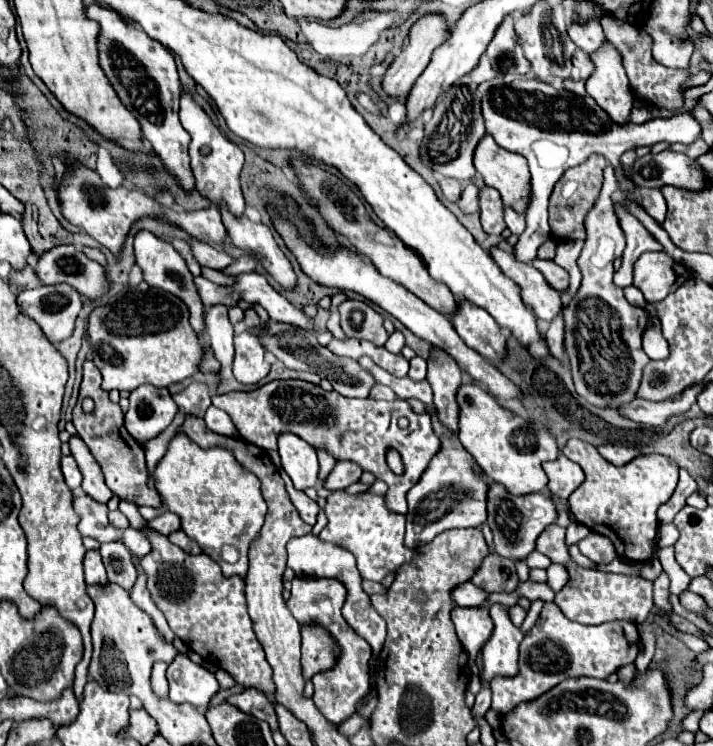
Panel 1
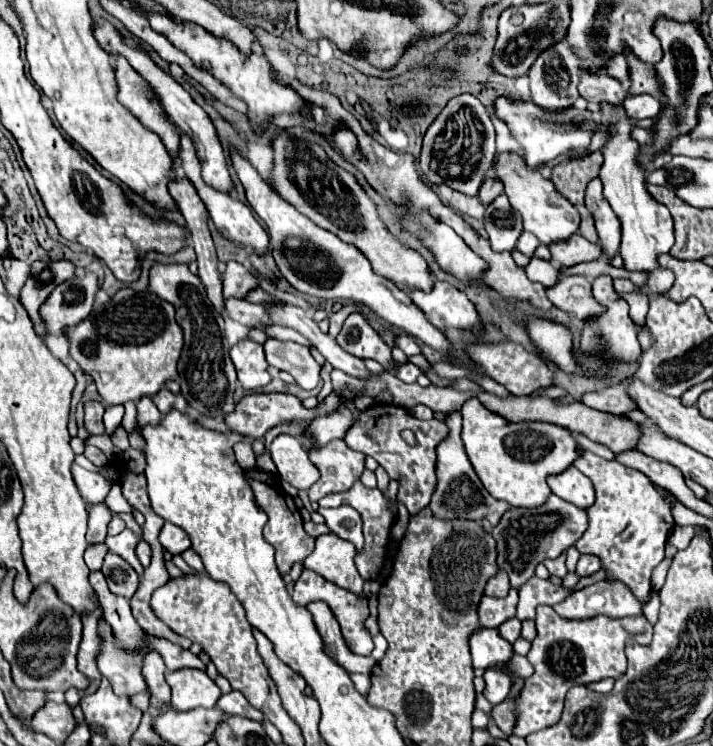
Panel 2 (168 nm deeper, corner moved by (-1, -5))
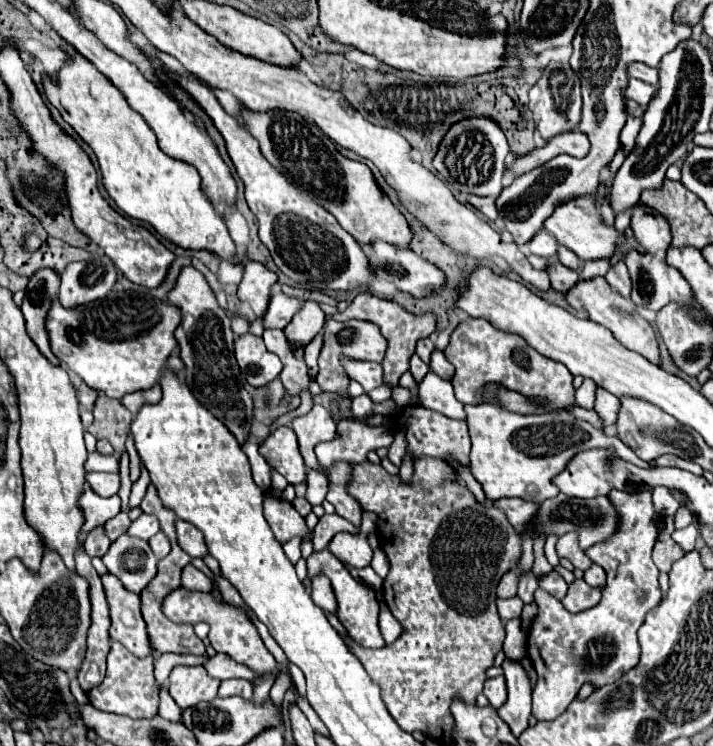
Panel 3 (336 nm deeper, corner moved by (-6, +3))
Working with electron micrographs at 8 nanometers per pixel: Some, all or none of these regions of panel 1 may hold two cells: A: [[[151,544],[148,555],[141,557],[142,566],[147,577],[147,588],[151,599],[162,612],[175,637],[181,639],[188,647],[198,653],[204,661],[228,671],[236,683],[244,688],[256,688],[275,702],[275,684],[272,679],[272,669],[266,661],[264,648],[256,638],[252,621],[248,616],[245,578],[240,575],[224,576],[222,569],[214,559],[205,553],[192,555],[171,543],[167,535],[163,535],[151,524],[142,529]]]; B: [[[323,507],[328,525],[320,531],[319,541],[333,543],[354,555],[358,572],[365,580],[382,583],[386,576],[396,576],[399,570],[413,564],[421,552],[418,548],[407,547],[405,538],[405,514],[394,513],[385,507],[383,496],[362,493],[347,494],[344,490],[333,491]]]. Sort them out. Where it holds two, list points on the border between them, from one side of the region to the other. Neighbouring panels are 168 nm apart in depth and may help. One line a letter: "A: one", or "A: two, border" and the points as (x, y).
A: one
B: one

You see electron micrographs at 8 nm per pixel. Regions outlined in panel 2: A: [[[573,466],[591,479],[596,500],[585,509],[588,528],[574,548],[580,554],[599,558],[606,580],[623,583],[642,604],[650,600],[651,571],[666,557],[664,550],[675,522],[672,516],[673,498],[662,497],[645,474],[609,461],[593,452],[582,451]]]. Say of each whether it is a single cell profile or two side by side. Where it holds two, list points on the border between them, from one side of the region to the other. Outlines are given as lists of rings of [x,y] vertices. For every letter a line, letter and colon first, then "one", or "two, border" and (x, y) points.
A: one

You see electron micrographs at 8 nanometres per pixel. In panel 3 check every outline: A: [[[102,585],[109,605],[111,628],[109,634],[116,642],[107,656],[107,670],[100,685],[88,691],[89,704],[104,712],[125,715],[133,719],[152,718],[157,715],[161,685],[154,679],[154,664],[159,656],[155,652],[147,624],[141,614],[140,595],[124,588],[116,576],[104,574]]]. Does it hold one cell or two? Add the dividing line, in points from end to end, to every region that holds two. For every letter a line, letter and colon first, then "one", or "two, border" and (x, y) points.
A: two, border (116, 642), (121, 643), (137, 657), (151, 655), (155, 660)

